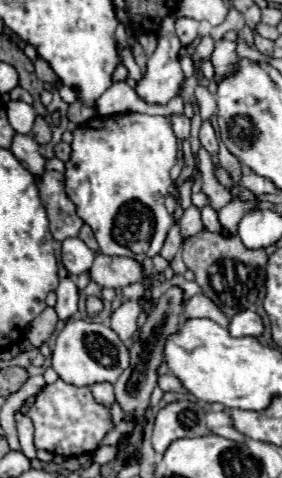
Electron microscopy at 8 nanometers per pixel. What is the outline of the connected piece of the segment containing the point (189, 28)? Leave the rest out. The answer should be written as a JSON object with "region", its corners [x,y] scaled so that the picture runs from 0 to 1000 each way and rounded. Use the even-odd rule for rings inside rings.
{"region":[[[631,38],[624,42],[624,71],[631,71],[645,96],[674,92],[702,71],[702,46],[681,38]]]}

